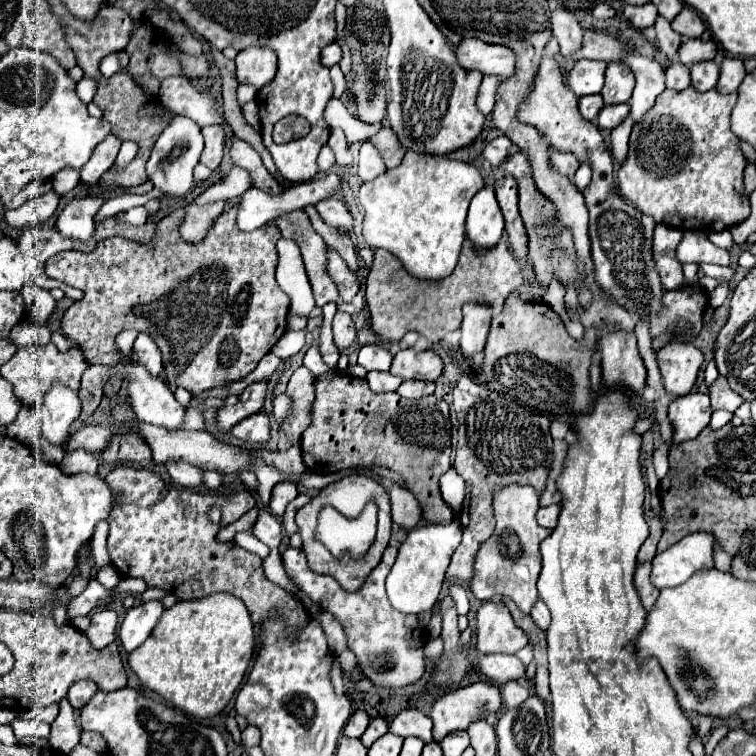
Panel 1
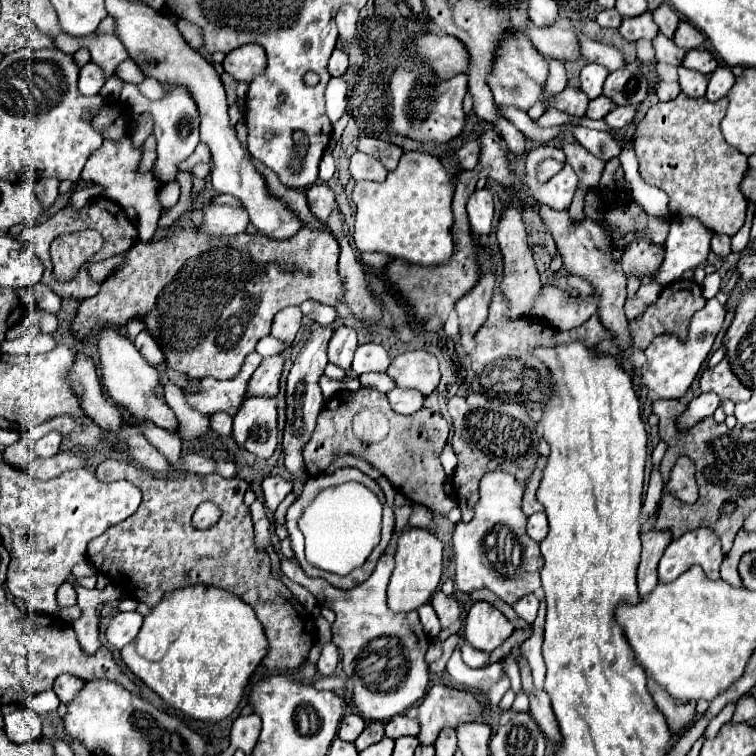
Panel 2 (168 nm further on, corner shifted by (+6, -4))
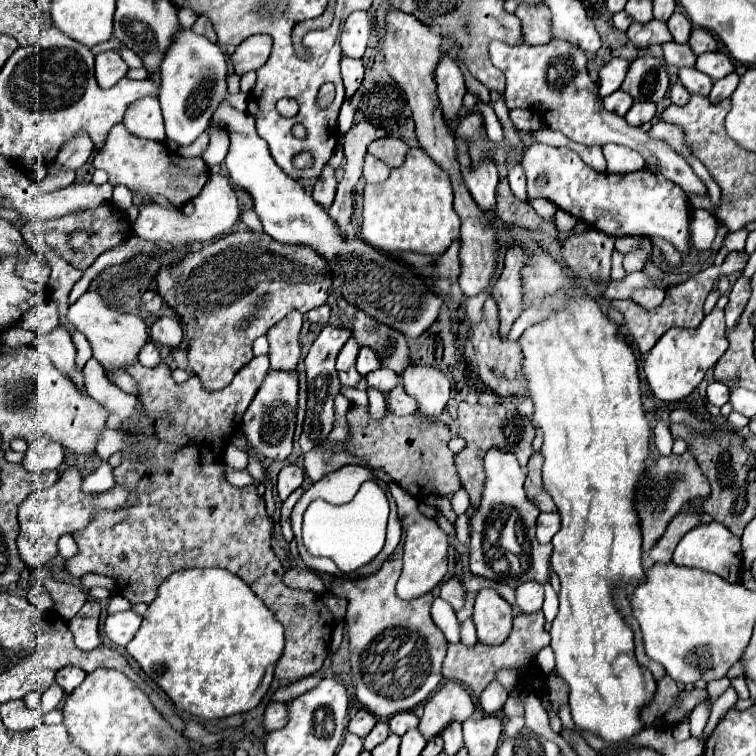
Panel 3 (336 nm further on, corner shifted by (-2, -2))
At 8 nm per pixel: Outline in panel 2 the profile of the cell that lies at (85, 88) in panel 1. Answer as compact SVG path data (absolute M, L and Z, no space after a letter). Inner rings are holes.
M90 60L86 66L82 66L82 70L80 70L80 80L78 80L78 90L80 90L80 94L84 94L84 96L94 96L94 94L100 92L100 88L102 88L104 82L106 82L106 76L104 76L104 72L102 72L102 68L100 68L98 64L94 64L94 62Z

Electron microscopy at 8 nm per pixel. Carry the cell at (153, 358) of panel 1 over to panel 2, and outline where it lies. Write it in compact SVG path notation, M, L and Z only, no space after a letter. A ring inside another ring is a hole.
M142 330L136 338L134 338L134 344L136 348L140 348L142 356L152 364L152 366L158 366L164 362L164 352L160 350L160 346L156 344L156 340L152 336L148 336L148 330Z

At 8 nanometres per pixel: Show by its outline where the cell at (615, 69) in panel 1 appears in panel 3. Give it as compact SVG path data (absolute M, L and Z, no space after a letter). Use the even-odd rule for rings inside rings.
M640 56L630 62L628 74L622 82L622 90L628 92L634 102L660 102L668 92L670 78L662 60L652 56Z

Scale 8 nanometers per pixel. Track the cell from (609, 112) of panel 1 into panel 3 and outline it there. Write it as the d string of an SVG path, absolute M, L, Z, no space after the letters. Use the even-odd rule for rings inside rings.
M636 102L636 104L628 110L628 114L626 114L624 118L626 118L628 124L640 126L640 124L644 124L644 122L650 122L650 120L654 118L654 114L656 114L656 104Z

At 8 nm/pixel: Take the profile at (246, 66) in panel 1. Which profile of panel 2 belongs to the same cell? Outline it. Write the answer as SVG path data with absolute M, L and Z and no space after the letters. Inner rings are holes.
M244 44L224 58L224 70L238 82L250 82L266 68L266 52L258 44Z

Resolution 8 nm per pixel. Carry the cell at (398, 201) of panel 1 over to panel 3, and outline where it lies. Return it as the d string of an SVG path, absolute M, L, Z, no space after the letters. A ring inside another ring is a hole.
M414 150L406 156L406 162L392 170L390 178L380 184L366 184L364 188L364 212L362 212L362 240L368 242L372 248L386 252L386 254L398 254L404 250L418 252L418 254L430 254L440 256L448 250L448 246L458 238L460 234L460 218L452 208L452 186L450 176L436 166L436 162L424 152Z

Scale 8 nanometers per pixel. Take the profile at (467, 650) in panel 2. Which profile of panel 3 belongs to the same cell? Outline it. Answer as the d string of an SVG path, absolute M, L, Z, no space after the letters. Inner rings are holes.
M466 620L466 622L462 624L462 632L460 632L460 636L462 636L462 644L466 644L468 648L476 646L478 638L476 638L476 628L474 628L472 620Z

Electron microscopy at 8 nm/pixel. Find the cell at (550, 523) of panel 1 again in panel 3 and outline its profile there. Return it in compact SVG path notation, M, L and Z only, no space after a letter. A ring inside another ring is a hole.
M540 514L538 516L536 538L540 544L548 544L558 530L560 530L560 516L558 514Z

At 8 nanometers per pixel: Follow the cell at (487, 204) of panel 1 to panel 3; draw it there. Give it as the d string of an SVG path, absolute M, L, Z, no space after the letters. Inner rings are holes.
M482 162L476 170L466 170L464 180L474 202L480 206L480 210L492 212L496 208L496 188L498 188L496 164Z

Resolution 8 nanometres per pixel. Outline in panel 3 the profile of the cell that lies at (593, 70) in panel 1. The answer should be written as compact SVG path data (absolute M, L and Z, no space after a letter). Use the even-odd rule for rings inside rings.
M614 58L610 60L608 64L604 64L600 68L600 74L598 74L598 94L604 98L612 92L616 92L626 76L626 70L628 70L628 60L624 58Z

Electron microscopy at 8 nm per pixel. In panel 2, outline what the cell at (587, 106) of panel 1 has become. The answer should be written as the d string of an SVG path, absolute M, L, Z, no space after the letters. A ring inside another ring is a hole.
M598 96L598 98L590 100L586 116L592 118L592 120L600 120L600 118L604 118L610 110L614 110L614 106L616 106L616 104L614 104L610 98L606 98L606 96Z

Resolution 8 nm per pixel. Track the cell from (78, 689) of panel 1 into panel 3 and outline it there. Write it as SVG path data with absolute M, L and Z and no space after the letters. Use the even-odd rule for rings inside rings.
M66 666L56 674L56 682L62 686L62 690L66 694L70 694L74 688L78 688L84 682L84 678L86 678L86 674L76 666Z

